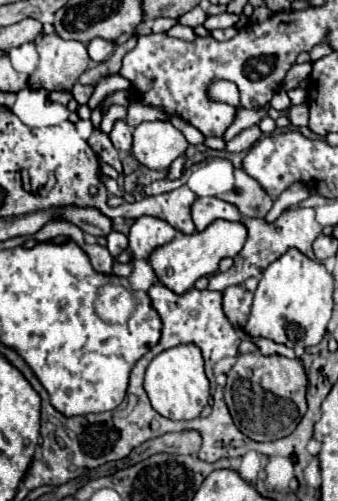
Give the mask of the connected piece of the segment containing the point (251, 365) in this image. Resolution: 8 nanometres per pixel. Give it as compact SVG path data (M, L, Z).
M239 353L233 369L227 373L227 385L225 385L225 403L229 407L229 413L237 425L237 429L253 439L253 441L275 441L281 437L287 437L295 431L297 419L307 411L307 375L299 359L285 359L279 355L263 357L261 353Z

